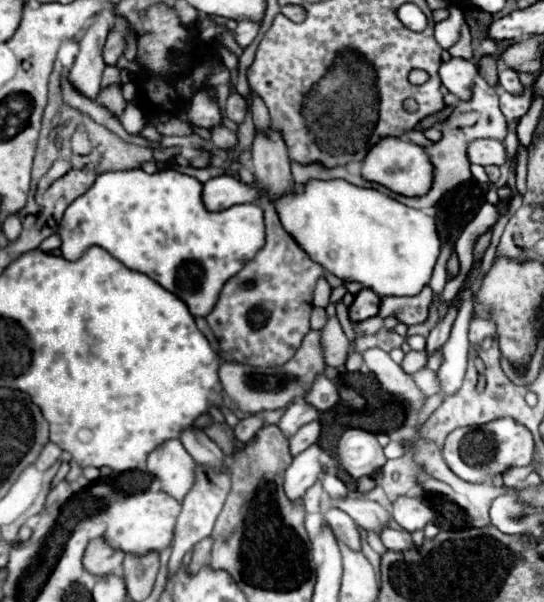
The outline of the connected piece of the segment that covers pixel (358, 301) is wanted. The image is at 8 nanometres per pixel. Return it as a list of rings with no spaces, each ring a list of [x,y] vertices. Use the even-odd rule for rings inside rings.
[[[363,288],[359,294],[355,294],[353,304],[349,306],[349,320],[353,324],[363,322],[371,316],[377,316],[379,312],[379,296],[367,288]]]

